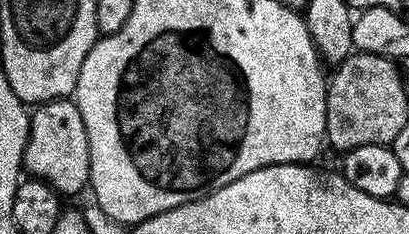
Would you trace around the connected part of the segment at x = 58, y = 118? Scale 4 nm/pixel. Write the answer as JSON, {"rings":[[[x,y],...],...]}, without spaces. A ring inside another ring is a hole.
{"rings":[[[55,98],[53,102],[37,105],[31,111],[28,124],[28,143],[24,149],[23,169],[28,170],[33,179],[45,182],[57,194],[67,196],[76,194],[80,189],[89,185],[88,173],[90,172],[90,148],[86,136],[86,124],[82,124],[82,112],[78,112],[75,101],[68,98]]]}

